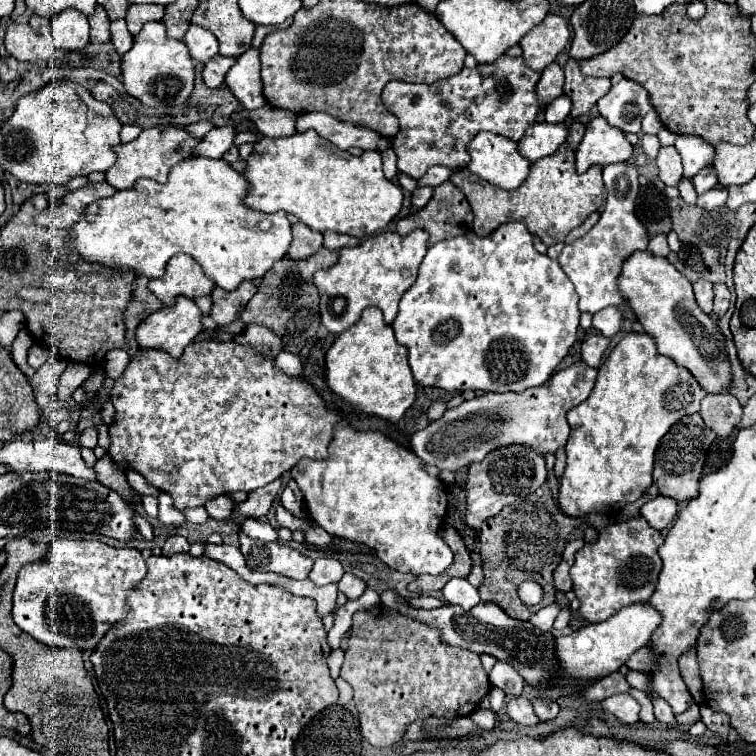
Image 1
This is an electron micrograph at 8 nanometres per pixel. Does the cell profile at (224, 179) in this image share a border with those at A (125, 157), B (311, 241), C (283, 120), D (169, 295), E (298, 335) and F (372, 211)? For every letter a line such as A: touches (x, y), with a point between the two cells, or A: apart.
A: touches (154, 178)
B: touches (290, 241)
C: apart
D: touches (194, 260)
E: touches (273, 266)
F: touches (255, 208)

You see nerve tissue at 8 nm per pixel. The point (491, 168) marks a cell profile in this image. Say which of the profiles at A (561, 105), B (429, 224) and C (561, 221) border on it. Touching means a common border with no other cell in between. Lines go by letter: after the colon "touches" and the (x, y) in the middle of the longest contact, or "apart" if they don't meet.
A: apart
B: apart
C: touches (495, 184)

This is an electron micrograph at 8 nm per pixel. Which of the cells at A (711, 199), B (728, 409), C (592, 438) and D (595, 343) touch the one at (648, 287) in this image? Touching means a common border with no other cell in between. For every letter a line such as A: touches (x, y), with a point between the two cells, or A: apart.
A: apart
B: touches (716, 392)
C: touches (676, 362)
D: apart

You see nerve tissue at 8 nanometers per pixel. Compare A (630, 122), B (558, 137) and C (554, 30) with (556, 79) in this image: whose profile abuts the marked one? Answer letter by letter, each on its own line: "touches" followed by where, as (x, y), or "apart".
A: apart
B: apart
C: touches (547, 66)

